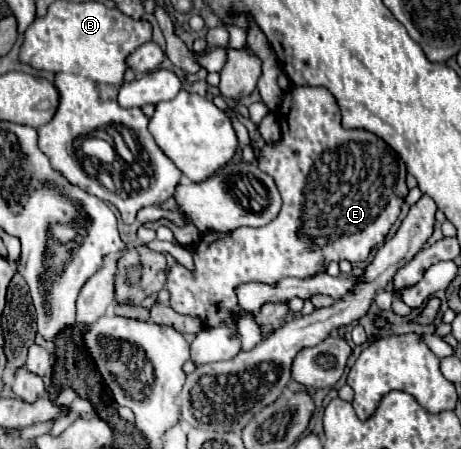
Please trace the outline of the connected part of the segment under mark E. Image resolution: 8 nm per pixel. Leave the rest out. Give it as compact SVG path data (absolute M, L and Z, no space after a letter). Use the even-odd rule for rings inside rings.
M295 86L283 96L283 102L275 114L281 126L281 140L263 146L257 156L257 166L273 176L281 192L283 208L279 216L263 228L245 226L227 234L203 234L199 244L193 248L195 270L175 264L167 276L167 290L171 294L169 306L179 314L197 318L205 328L217 328L223 322L231 328L237 328L241 318L251 318L255 324L259 324L261 338L273 334L279 326L283 326L283 310L291 310L289 302L265 302L257 314L249 314L239 306L235 288L245 282L265 282L269 286L277 286L277 282L287 276L309 278L325 272L329 262L365 262L371 250L385 240L409 192L405 186L407 170L397 152L367 130L345 130L341 126L337 100L327 88Z

